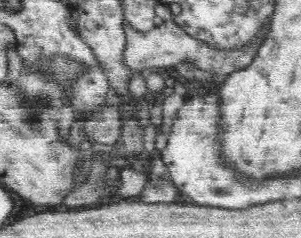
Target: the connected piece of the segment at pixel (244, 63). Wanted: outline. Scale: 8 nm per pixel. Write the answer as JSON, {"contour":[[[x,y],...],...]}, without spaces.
{"contour":[[[167,20],[161,26],[155,27],[147,32],[136,31],[127,21],[123,22],[123,33],[125,33],[125,52],[122,61],[125,66],[131,69],[131,72],[142,72],[145,69],[164,67],[173,70],[174,65],[179,62],[192,62],[197,68],[207,70],[211,73],[223,72],[223,74],[231,74],[237,70],[247,68],[255,58],[260,44],[266,39],[266,34],[270,22],[261,26],[261,30],[257,32],[257,36],[253,38],[253,42],[245,44],[243,48],[235,48],[234,50],[217,49],[189,36],[181,26],[175,24],[173,20]]]}

